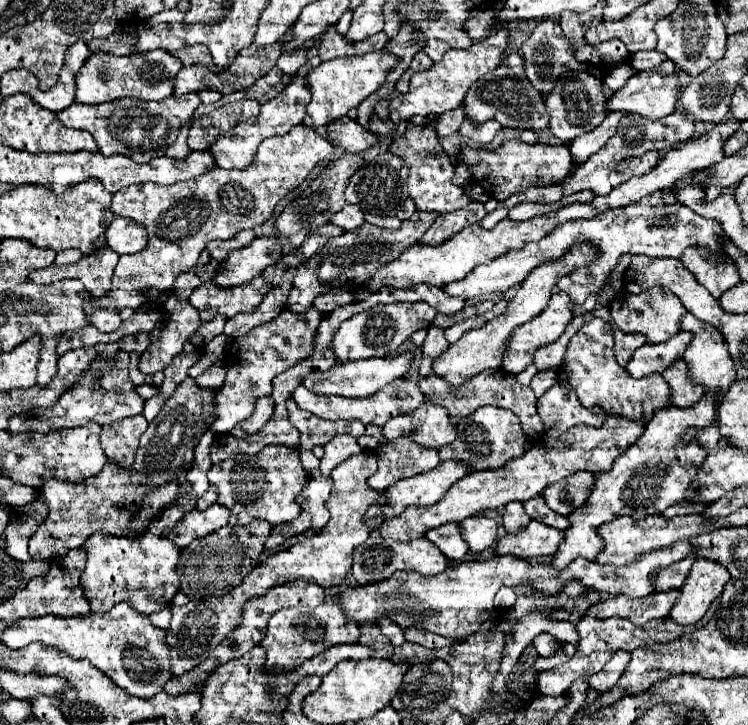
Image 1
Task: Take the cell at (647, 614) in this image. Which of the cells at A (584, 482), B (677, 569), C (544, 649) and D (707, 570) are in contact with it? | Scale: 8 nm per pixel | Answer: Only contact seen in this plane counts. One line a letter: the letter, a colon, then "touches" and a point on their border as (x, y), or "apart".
A: apart
B: touches (667, 589)
C: apart
D: touches (673, 602)

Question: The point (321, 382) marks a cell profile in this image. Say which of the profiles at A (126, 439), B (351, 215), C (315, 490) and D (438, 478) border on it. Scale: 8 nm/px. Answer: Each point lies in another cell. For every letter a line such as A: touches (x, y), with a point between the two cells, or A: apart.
A: apart
B: apart
C: apart
D: apart

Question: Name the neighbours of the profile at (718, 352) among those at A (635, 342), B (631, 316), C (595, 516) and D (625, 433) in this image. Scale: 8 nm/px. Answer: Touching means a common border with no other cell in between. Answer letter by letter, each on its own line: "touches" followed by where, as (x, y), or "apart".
A: apart
B: touches (680, 321)
C: touches (716, 393)
D: apart

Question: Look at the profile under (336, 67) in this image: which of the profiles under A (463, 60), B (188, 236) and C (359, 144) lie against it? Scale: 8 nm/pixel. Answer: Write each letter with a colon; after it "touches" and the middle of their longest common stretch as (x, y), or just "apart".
A: apart
B: touches (308, 126)
C: touches (335, 120)

